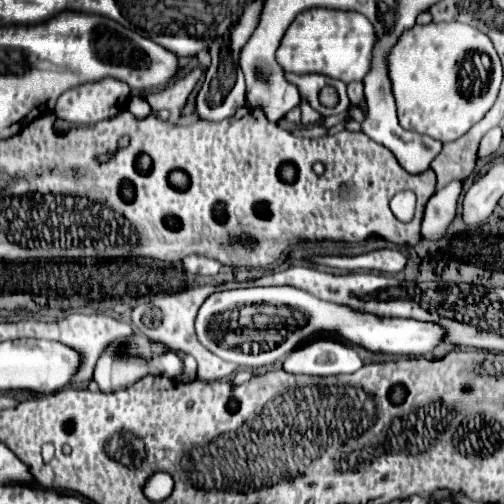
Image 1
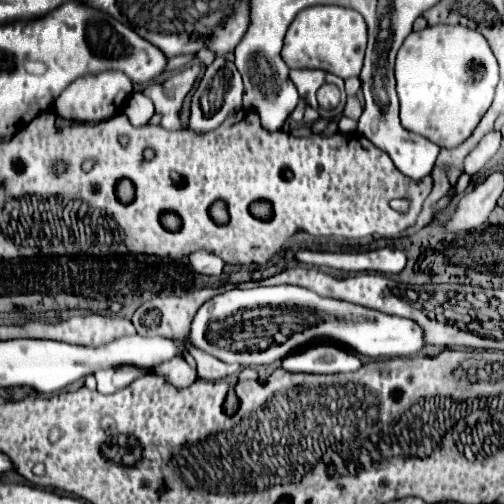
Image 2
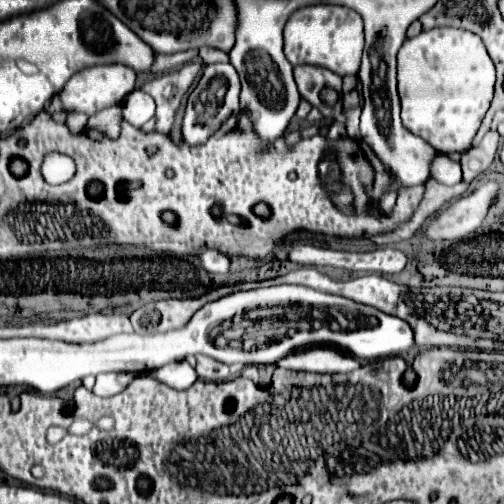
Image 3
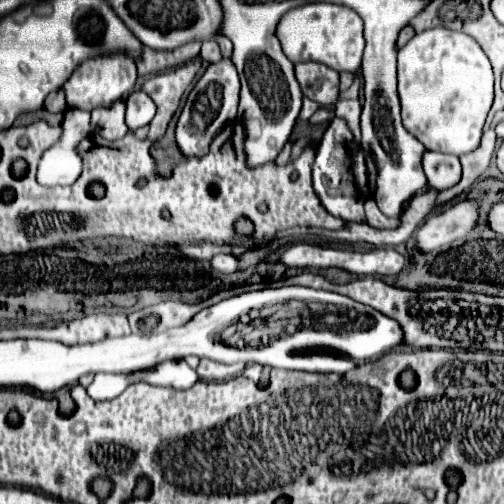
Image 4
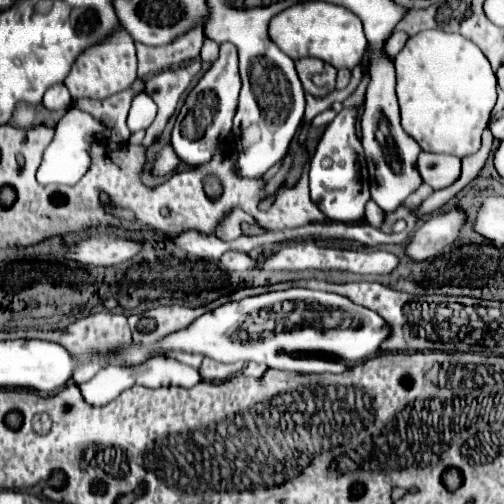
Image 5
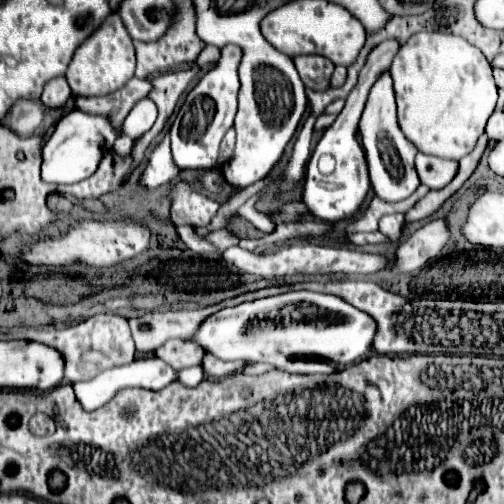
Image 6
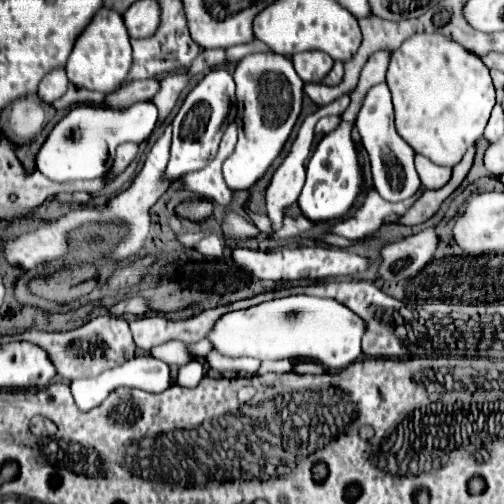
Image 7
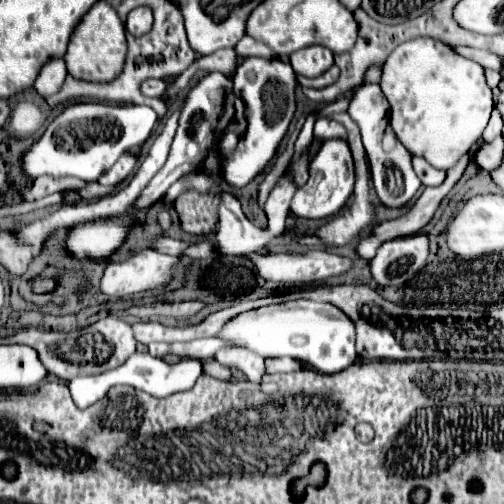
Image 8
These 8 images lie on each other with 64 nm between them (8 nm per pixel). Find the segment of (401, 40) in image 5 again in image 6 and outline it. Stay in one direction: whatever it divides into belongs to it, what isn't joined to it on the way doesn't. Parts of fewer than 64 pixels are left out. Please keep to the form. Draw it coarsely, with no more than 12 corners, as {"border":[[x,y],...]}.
{"border":[[396,40],[370,52],[344,110],[306,166],[302,202],[324,222],[354,216],[370,190],[356,130]]}

